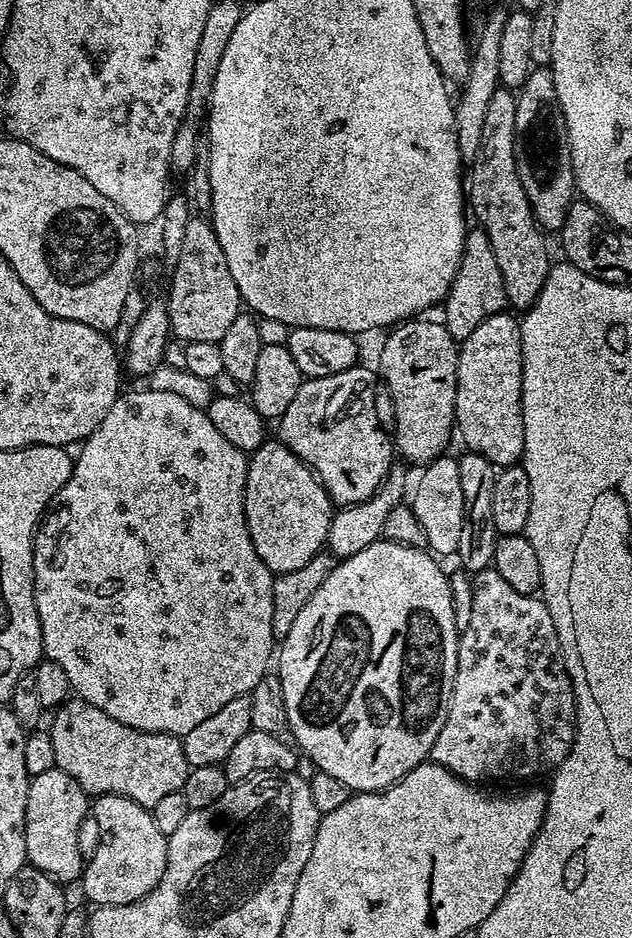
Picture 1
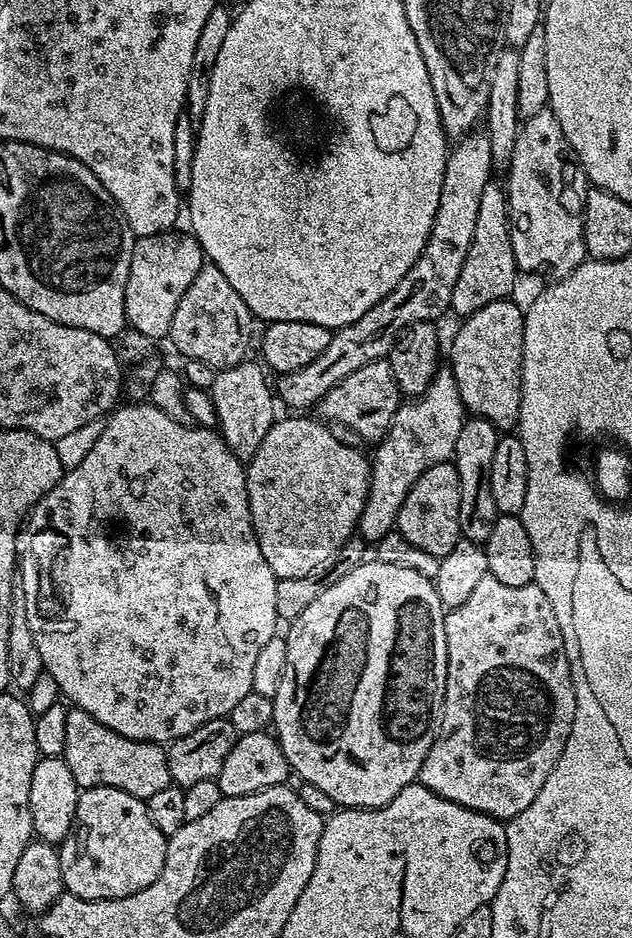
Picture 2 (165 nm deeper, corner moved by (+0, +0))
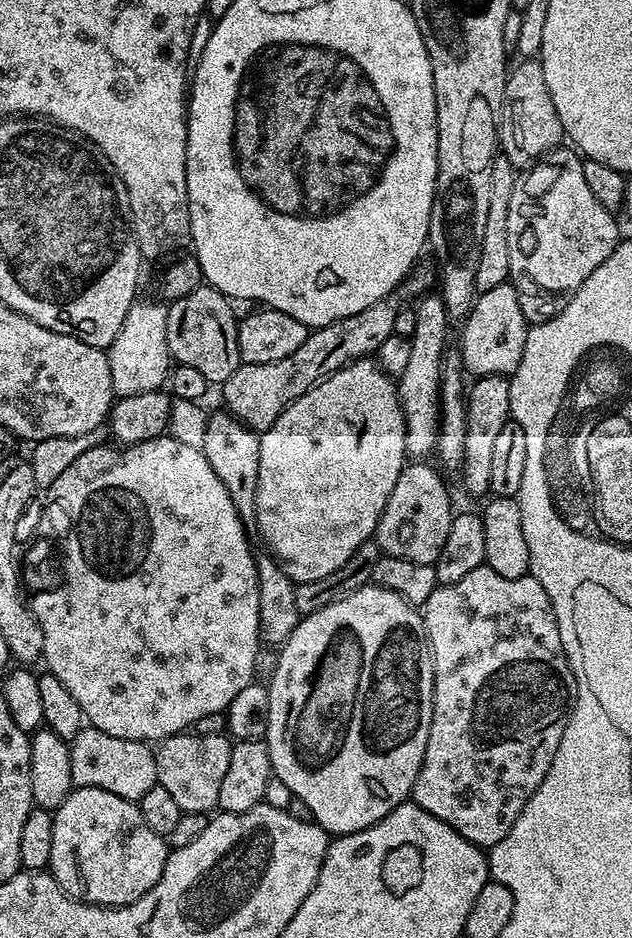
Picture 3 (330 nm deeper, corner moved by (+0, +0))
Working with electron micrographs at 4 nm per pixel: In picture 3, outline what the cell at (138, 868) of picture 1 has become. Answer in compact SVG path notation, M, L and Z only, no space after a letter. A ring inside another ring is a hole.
M73 787L66 802L62 802L62 806L52 812L52 821L54 843L50 846L48 868L58 886L75 900L121 908L124 904L132 904L142 898L142 894L146 894L156 885L158 878L162 878L170 848L165 837L154 834L154 830L146 826L146 818L142 818L137 801L118 798L118 794L110 794L110 790Z

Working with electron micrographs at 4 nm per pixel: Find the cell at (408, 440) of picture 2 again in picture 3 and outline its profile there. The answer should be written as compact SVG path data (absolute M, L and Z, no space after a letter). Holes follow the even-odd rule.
M425 294L415 301L414 334L410 337L410 359L406 370L398 378L400 405L406 422L408 456L428 458L435 453L440 433L440 367L449 347L450 317L444 300L438 294Z

